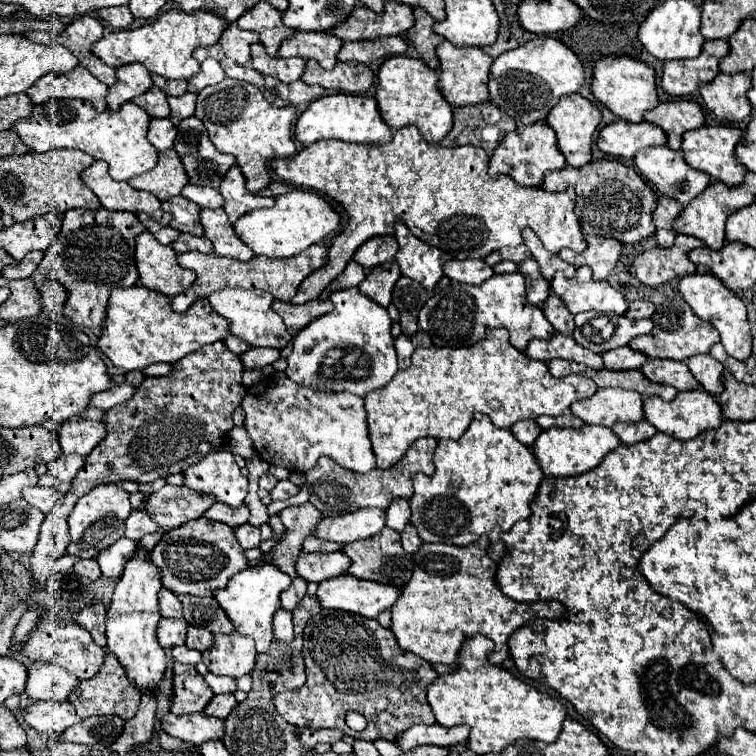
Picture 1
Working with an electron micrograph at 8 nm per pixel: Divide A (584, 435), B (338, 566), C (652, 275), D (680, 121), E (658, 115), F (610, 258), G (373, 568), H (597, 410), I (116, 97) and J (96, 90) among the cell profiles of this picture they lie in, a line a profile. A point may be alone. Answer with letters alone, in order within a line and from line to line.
A
B
C
D E
F
G
H
I
J

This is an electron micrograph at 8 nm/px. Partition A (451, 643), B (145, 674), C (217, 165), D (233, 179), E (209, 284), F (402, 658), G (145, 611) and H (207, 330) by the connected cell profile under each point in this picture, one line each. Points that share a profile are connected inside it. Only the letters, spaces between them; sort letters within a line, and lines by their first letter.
A
B G
C
D
E
F
H

